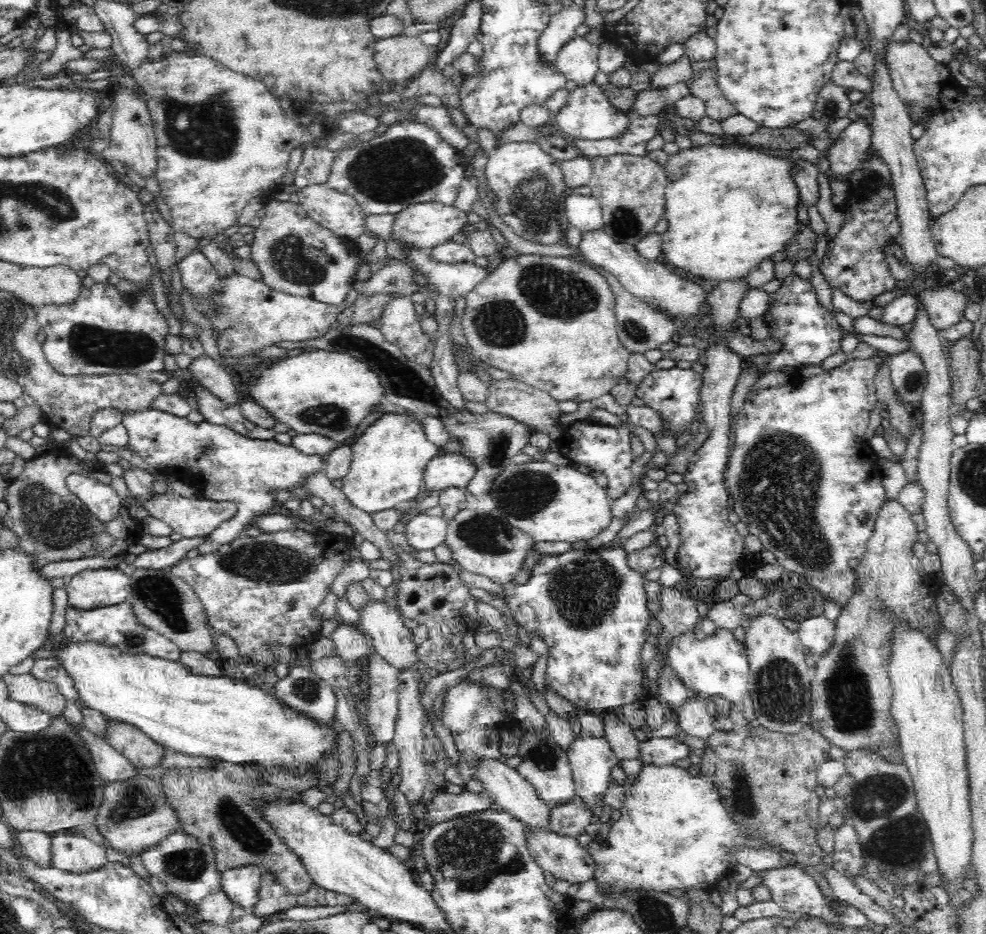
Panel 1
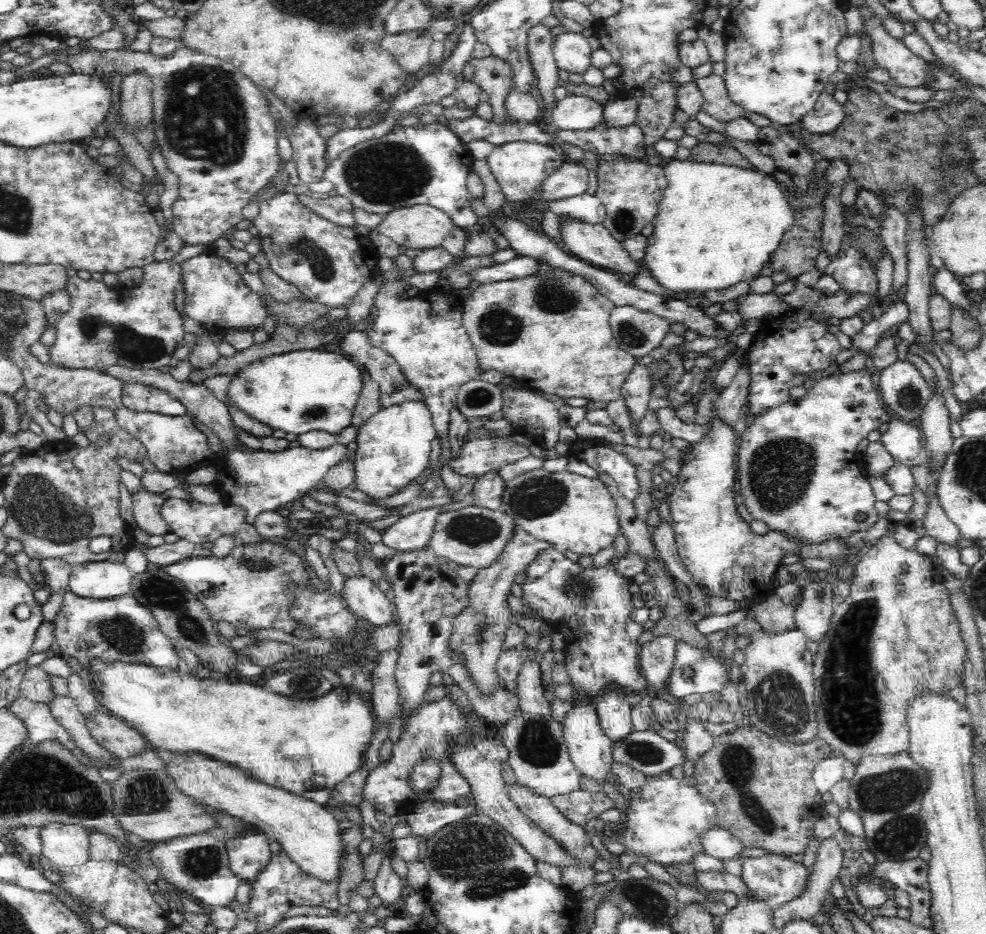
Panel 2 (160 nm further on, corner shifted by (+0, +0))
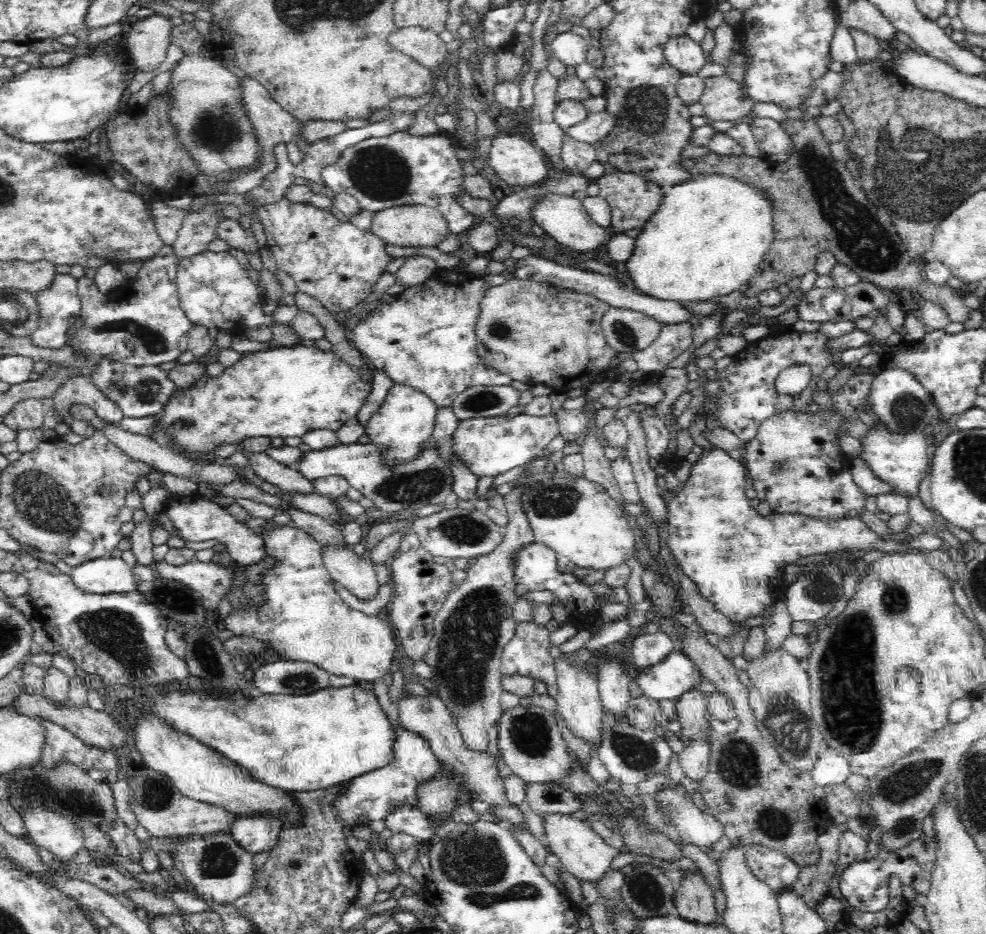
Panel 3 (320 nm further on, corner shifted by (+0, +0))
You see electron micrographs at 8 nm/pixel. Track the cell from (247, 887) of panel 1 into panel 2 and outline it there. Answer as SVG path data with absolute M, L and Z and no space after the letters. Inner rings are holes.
M244 830L242 838L226 843L231 873L239 880L254 884L258 874L270 863L272 843L264 833L249 830Z

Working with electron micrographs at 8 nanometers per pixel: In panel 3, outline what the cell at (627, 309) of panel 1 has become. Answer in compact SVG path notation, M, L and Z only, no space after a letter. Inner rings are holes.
M611 307L602 318L606 342L620 352L636 352L650 346L661 333L662 324L640 311Z

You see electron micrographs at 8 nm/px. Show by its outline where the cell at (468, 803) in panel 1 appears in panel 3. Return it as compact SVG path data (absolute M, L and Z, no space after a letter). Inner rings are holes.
M406 805L394 810L384 819L386 828L393 833L402 832L413 836L417 841L429 840L440 828L437 822L432 822L417 806Z

